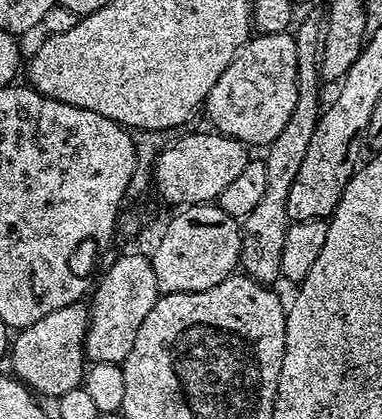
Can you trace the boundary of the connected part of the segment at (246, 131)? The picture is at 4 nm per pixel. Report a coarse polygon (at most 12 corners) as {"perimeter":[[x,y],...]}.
{"perimeter":[[253,35],[206,101],[215,131],[266,146],[298,102],[296,38]]}

